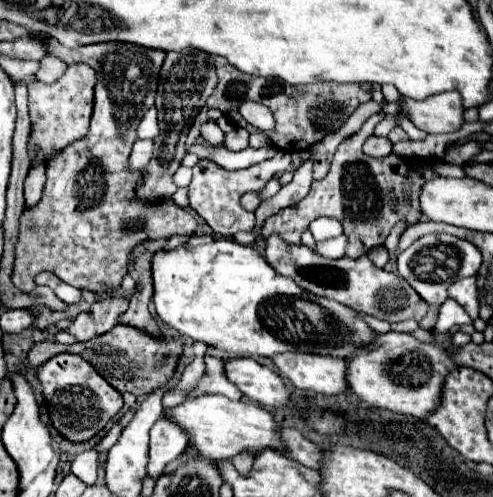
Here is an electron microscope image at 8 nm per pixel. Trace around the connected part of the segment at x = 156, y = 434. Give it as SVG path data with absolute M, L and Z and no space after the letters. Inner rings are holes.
M161 417L151 427L151 445L149 445L149 467L147 473L155 481L165 473L169 461L175 461L187 449L187 437L179 425L171 425L167 417Z

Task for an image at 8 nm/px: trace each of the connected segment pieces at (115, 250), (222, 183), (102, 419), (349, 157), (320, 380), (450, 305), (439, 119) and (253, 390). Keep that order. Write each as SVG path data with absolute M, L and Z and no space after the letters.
M43 35L43 43L47 45L47 53L59 57L67 65L73 63L87 63L97 73L97 89L95 89L95 103L93 115L87 137L75 141L59 153L53 153L47 161L47 183L43 189L41 201L35 209L25 209L21 215L21 229L19 241L15 245L15 261L13 261L13 283L23 293L31 293L35 289L35 277L41 271L53 271L61 281L89 289L99 293L103 289L117 289L123 275L127 273L127 253L145 239L157 237L171 237L171 235L193 235L197 221L189 211L177 207L171 199L163 201L159 207L139 205L131 199L135 197L135 183L141 177L141 171L127 169L127 157L131 153L131 145L135 143L135 127L143 113L155 105L155 89L161 71L161 63L165 59L165 51L147 49L141 45L131 43L97 43L85 45L83 49L67 49L55 37Z
M277 151L273 159L261 161L257 165L251 165L247 169L239 169L239 171L227 171L223 167L219 167L217 163L211 163L207 159L201 159L195 167L193 167L193 179L189 183L189 207L199 213L207 225L223 237L233 237L237 231L251 231L255 225L255 215L241 209L239 205L239 197L247 191L257 191L261 189L271 177L275 177L277 173L285 173L291 165L291 155L287 151Z
M55 355L51 361L43 363L37 369L37 377L43 385L43 395L49 407L49 417L59 429L61 435L65 435L71 441L87 441L93 435L97 435L113 415L123 407L121 393L111 387L87 361L75 355Z
M377 113L377 115L369 117L355 135L343 139L343 143L339 145L339 149L333 155L331 169L325 175L325 179L313 181L311 191L303 201L299 201L293 207L285 207L279 213L271 215L263 225L263 237L267 237L267 233L279 233L287 243L299 245L301 235L309 227L311 221L315 221L317 217L335 217L343 223L345 235L349 237L347 255L349 257L361 257L369 249L383 245L391 227L399 219L405 217L407 223L415 223L419 219L417 217L419 205L405 207L403 203L399 203L399 209L395 213L395 211L391 211L391 207L387 203L381 203L381 201L387 199L389 189L395 189L395 195L399 201L401 201L401 195L405 195L405 193L419 195L421 185L433 177L433 163L421 161L415 167L413 163L407 165L407 161L401 159L401 167L399 167L399 157L397 157L397 161L381 161L381 159L365 155L361 147L367 139L367 133L371 133L375 129L375 123L379 123L383 117L385 117L385 113Z
M291 351L275 355L271 361L277 373L287 377L299 389L311 389L327 395L347 391L345 361L339 357Z
M447 299L443 305L441 305L441 311L439 311L439 319L437 319L437 325L435 325L435 333L443 333L451 327L457 327L461 323L473 323L471 317L463 311L463 307L455 301L455 299Z
M457 91L437 93L423 101L405 99L403 107L411 113L415 127L427 133L455 133L463 127L463 101Z
M251 357L223 361L223 373L241 389L243 395L261 403L263 407L281 407L287 403L287 389L281 377Z

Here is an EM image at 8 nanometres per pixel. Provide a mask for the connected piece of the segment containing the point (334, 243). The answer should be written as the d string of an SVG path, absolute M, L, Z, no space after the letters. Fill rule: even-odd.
M341 235L341 237L335 237L331 241L317 243L317 253L323 255L323 257L337 259L337 257L343 257L345 255L345 247L347 247L347 237Z

